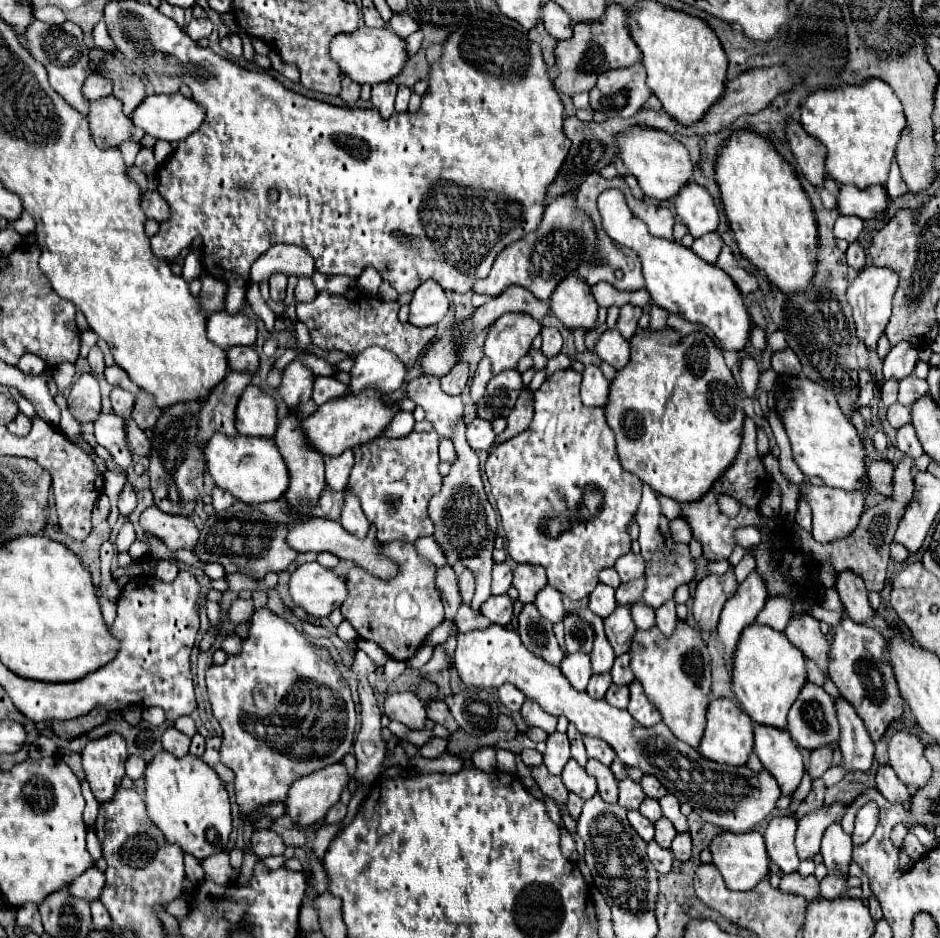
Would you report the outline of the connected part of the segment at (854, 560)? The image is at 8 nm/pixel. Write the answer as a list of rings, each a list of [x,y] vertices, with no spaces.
[[[902,456],[900,464],[896,466],[896,472],[894,472],[894,496],[886,498],[884,502],[880,502],[872,508],[866,508],[862,512],[862,518],[860,518],[856,530],[850,536],[846,536],[842,540],[834,540],[830,544],[818,544],[810,532],[800,530],[796,536],[798,548],[812,558],[820,558],[822,562],[830,560],[830,564],[836,572],[844,572],[844,570],[854,572],[856,576],[860,576],[864,580],[868,592],[880,592],[886,584],[886,568],[888,568],[888,560],[890,560],[890,544],[894,540],[894,532],[898,528],[900,518],[904,516],[906,504],[912,500],[912,494],[914,494],[914,482],[910,478],[912,464],[914,464],[914,460],[910,460],[908,456]]]

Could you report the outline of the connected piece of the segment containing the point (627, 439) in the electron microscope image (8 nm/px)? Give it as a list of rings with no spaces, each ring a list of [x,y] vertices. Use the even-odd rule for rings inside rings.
[[[644,328],[634,334],[630,346],[630,362],[626,368],[618,370],[610,386],[610,404],[606,404],[606,420],[616,434],[622,466],[628,472],[634,472],[656,494],[668,496],[680,504],[694,502],[726,472],[740,448],[744,410],[738,402],[734,376],[726,366],[722,352],[704,332],[682,338],[674,330],[652,332],[650,328]]]

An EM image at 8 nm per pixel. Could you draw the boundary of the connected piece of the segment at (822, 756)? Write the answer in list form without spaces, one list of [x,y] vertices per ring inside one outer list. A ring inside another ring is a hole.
[[[816,748],[810,756],[808,766],[806,766],[806,774],[812,780],[818,780],[830,768],[830,762],[832,762],[832,750],[830,748]]]

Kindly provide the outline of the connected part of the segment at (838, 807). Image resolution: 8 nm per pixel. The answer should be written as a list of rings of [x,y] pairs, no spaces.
[[[832,802],[828,808],[816,808],[810,810],[808,816],[802,816],[798,820],[798,832],[796,832],[796,848],[800,860],[810,860],[820,852],[820,840],[826,832],[826,828],[834,822],[840,822],[846,814],[848,802]]]

